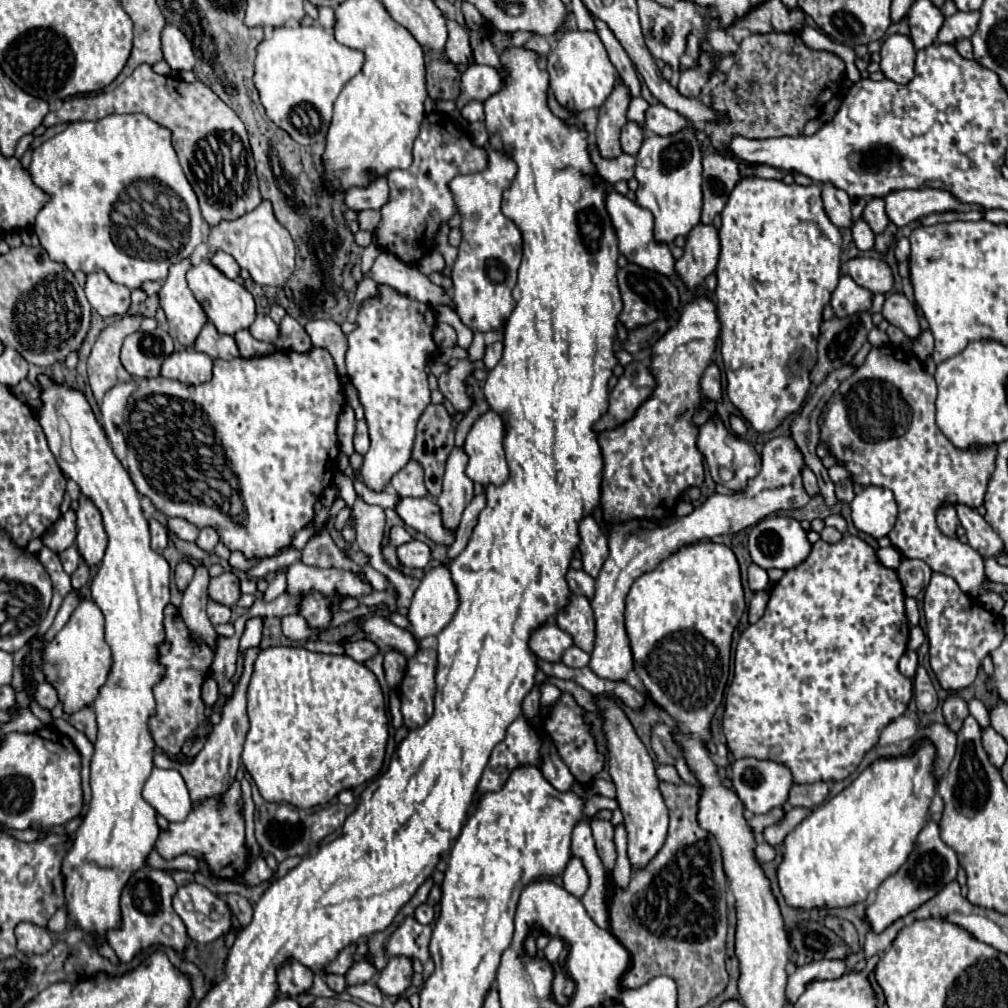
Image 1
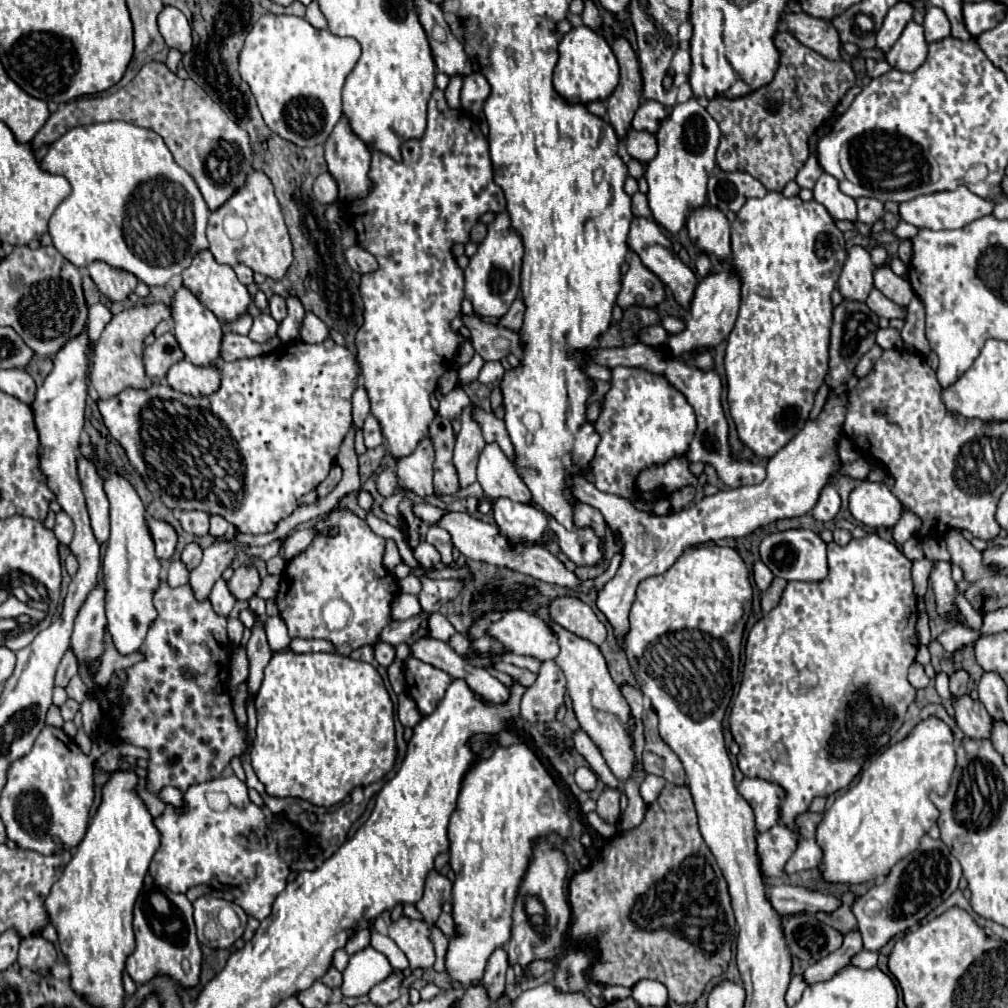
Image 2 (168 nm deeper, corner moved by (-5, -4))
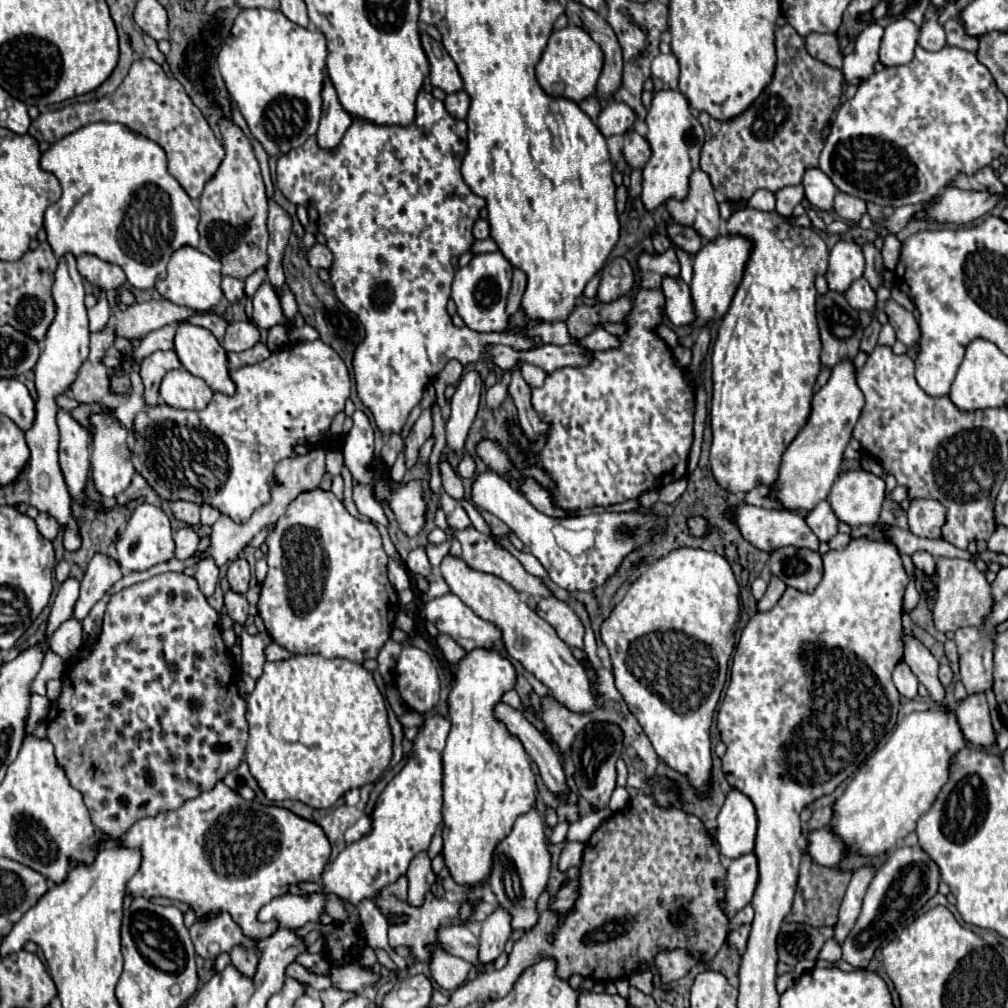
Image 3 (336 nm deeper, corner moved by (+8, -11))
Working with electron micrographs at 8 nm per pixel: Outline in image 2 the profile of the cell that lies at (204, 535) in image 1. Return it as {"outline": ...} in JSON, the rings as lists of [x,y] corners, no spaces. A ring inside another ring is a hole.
{"outline":[[[218,514],[210,518],[210,534],[216,538],[224,538],[230,532],[230,522]]]}

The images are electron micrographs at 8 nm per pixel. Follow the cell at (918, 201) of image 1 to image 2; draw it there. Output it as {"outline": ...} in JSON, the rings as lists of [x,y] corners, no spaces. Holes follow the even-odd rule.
{"outline":[[[958,186],[952,192],[934,192],[926,196],[918,196],[910,202],[900,204],[900,218],[908,224],[914,224],[916,228],[930,228],[930,230],[942,230],[942,228],[962,228],[994,210],[996,202],[988,198],[980,198],[972,194],[966,186]]]}

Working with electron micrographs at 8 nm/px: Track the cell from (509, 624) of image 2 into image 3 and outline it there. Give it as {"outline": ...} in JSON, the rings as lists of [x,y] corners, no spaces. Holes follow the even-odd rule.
{"outline":[[[447,593],[423,607],[423,615],[441,633],[453,637],[465,651],[473,649],[497,649],[503,651],[501,629],[491,621],[477,617],[457,595]]]}

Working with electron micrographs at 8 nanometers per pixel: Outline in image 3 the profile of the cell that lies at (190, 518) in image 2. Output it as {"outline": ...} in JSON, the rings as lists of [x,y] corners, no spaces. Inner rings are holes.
{"outline":[[[173,501],[169,507],[171,507],[175,519],[183,521],[185,525],[195,527],[199,523],[199,505],[187,503],[187,501]]]}

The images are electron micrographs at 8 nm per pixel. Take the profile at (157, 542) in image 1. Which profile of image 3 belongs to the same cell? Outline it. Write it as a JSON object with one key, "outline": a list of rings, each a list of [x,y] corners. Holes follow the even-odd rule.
{"outline":[[[141,503],[139,507],[135,507],[135,511],[127,523],[127,529],[123,531],[119,543],[115,545],[115,557],[117,557],[119,565],[127,571],[145,571],[157,563],[173,559],[173,549],[175,549],[175,543],[171,537],[169,517],[159,507]]]}

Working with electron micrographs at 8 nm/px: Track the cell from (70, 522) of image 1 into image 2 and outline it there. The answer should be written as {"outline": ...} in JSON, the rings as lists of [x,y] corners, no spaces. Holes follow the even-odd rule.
{"outline":[[[58,512],[56,514],[56,524],[54,524],[54,534],[60,540],[60,544],[70,544],[72,536],[74,536],[74,522],[70,520],[70,516],[66,512]]]}

